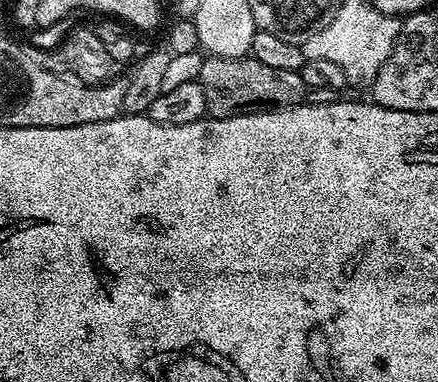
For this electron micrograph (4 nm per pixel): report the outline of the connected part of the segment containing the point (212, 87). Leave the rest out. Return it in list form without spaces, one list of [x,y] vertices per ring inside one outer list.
[[[208,55],[202,61],[198,82],[206,97],[208,115],[214,119],[252,115],[255,111],[277,111],[283,107],[297,107],[305,102],[306,88],[299,71],[273,69],[251,57],[235,59]]]

